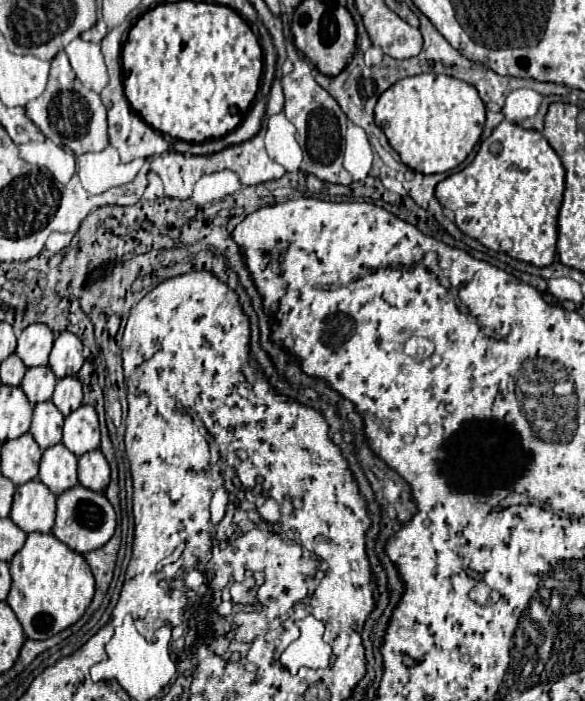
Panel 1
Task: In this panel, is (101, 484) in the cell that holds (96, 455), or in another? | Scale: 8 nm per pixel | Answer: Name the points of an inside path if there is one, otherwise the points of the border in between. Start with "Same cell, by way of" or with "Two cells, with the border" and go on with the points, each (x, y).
Same cell, by way of (100, 470)

